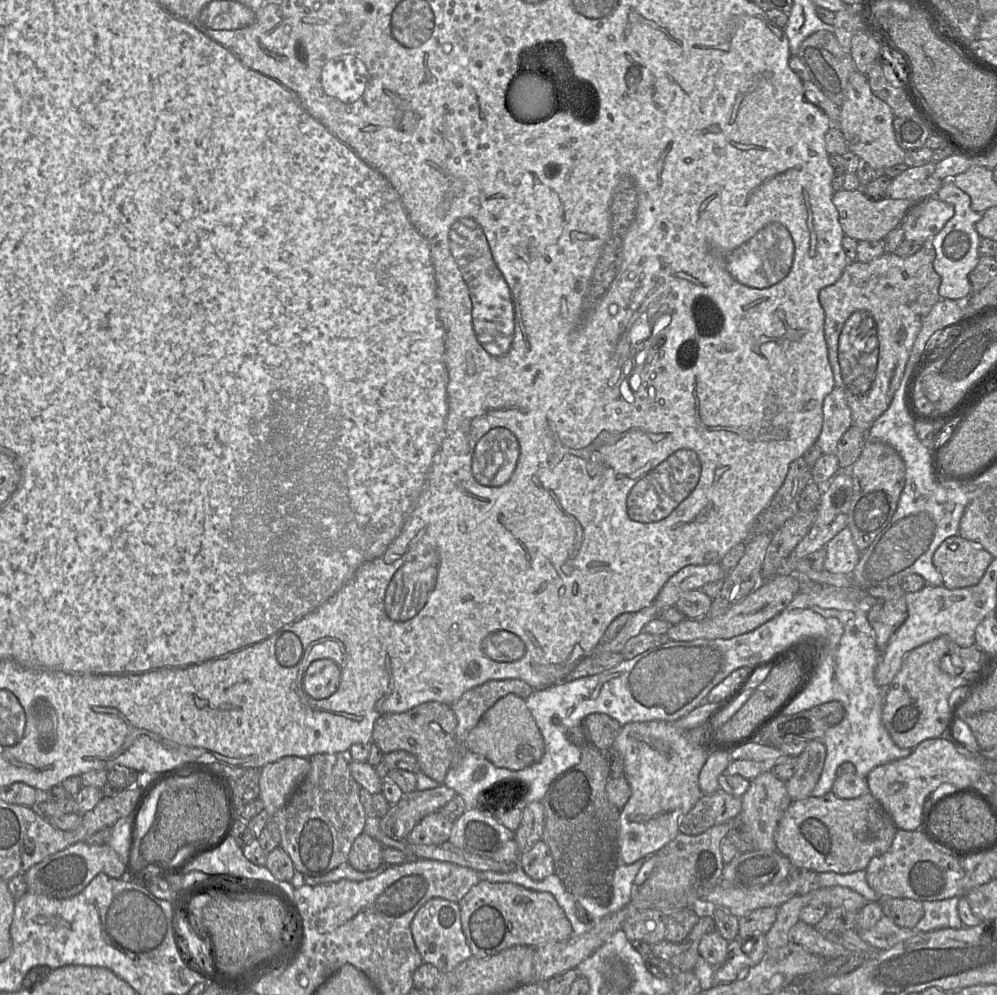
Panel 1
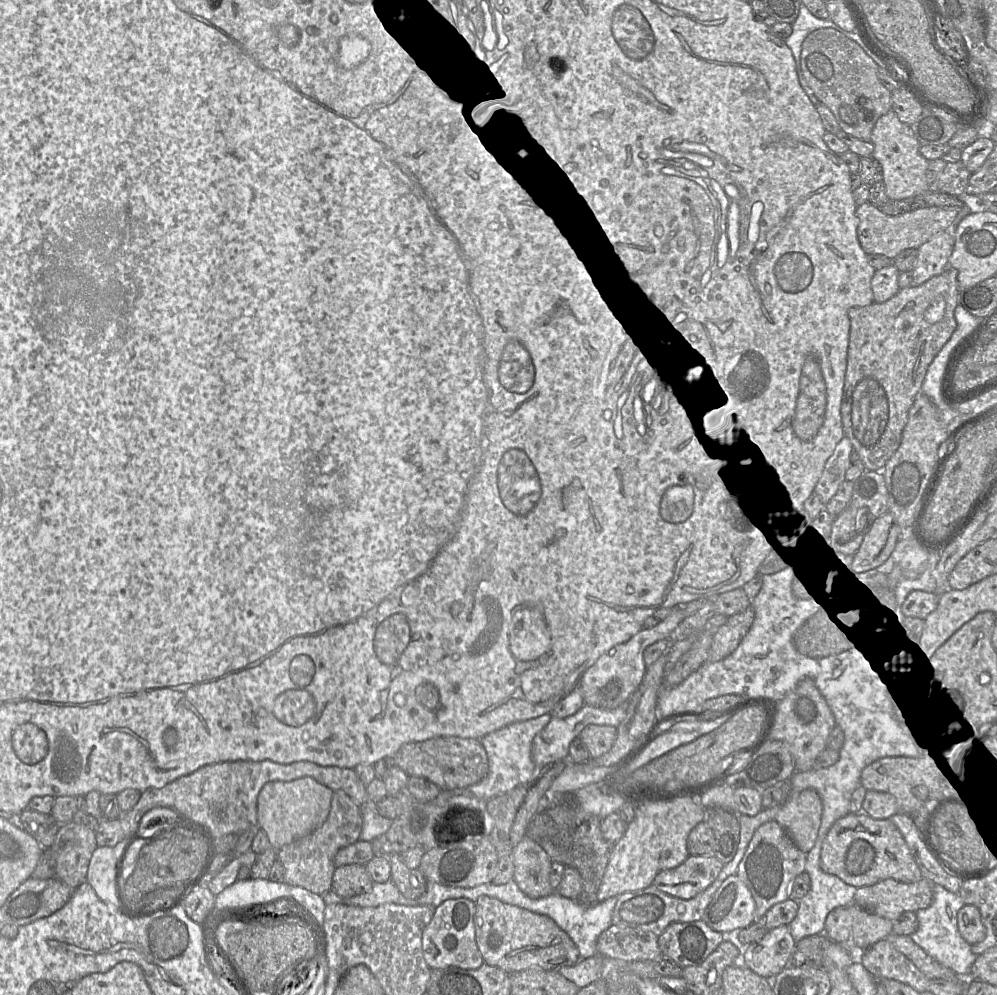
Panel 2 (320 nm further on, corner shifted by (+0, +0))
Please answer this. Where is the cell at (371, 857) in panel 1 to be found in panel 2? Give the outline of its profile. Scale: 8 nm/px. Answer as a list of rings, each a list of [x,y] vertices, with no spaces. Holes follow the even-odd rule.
[[[348,864],[335,869],[332,890],[341,897],[349,898],[369,893],[374,884],[363,864]]]

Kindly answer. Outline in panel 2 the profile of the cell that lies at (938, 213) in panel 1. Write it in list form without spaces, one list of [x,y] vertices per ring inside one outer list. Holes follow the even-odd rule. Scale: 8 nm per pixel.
[[[948,230],[935,234],[929,241],[921,245],[917,249],[912,286],[919,286],[945,271],[949,267],[949,258],[954,245],[955,238]]]

